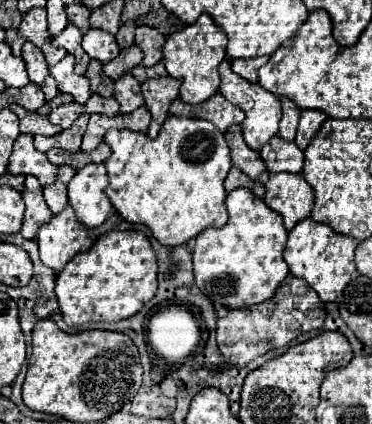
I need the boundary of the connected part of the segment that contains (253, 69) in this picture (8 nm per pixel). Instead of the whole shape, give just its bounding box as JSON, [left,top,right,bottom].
[232,56,268,82]

